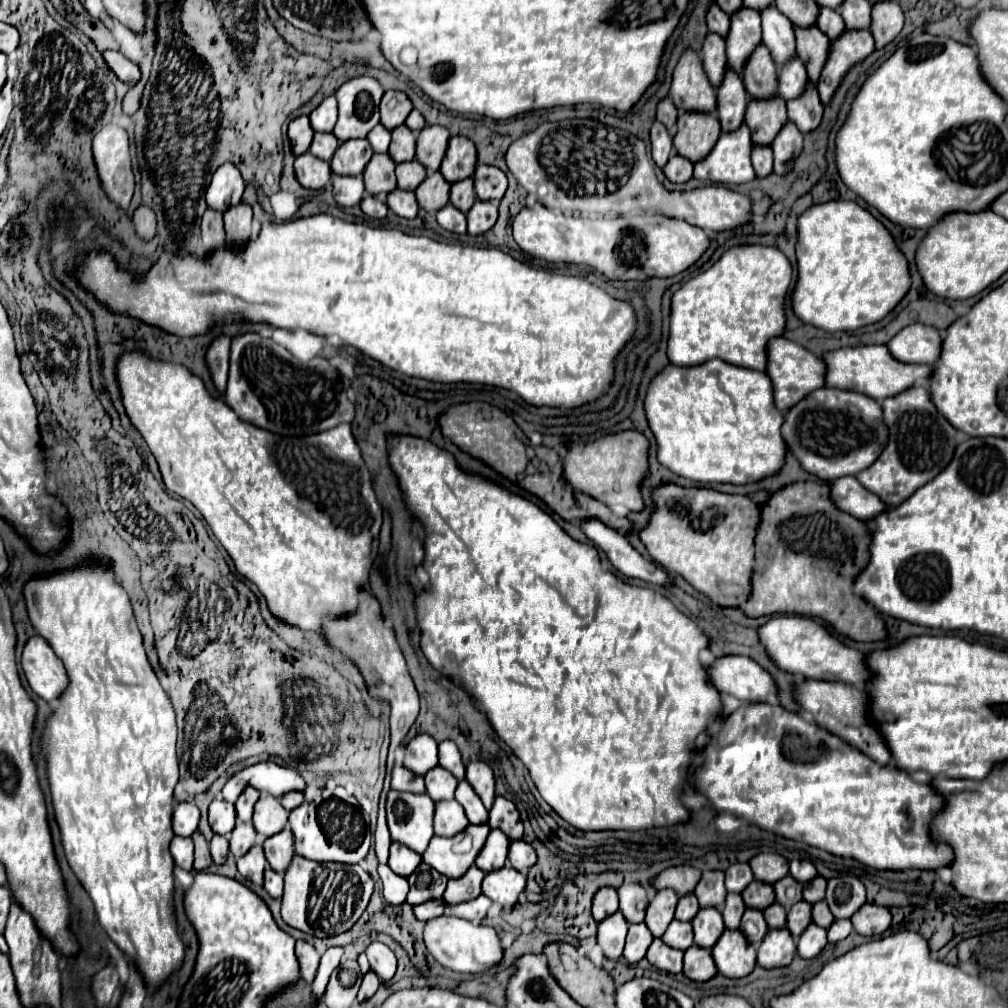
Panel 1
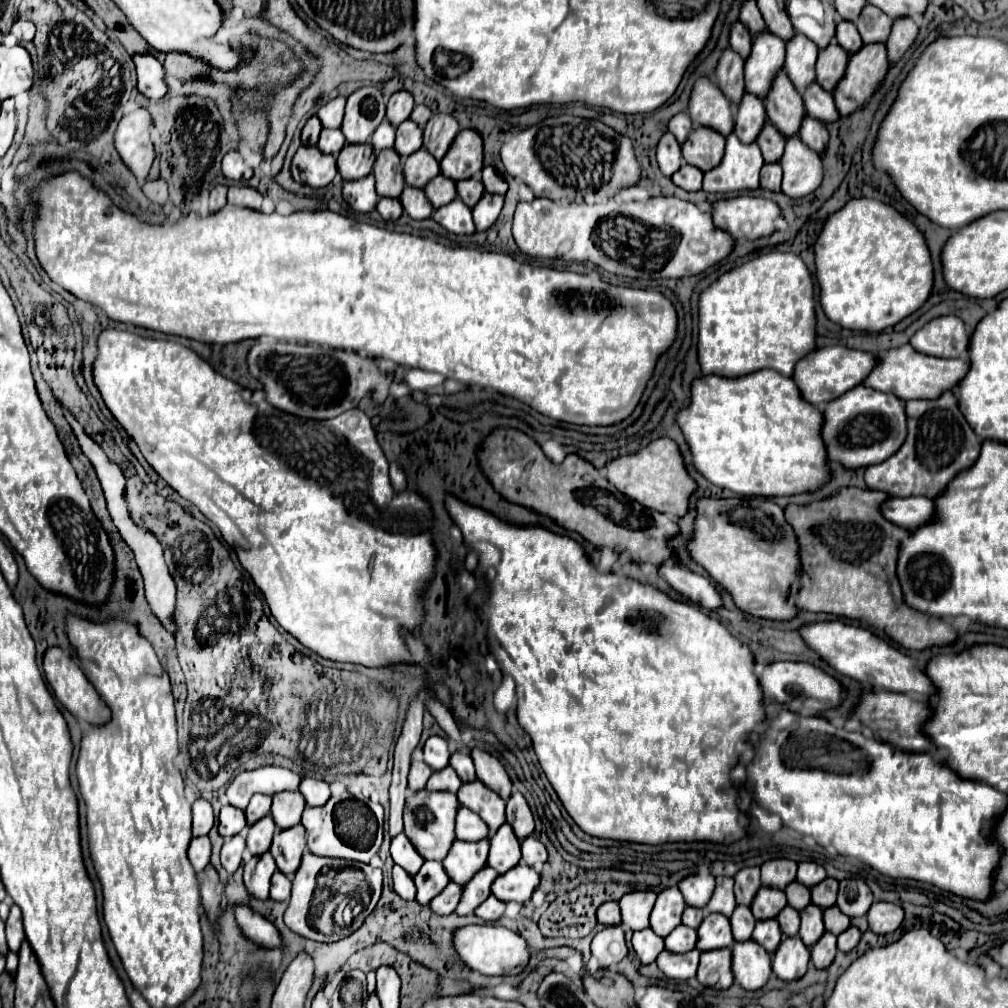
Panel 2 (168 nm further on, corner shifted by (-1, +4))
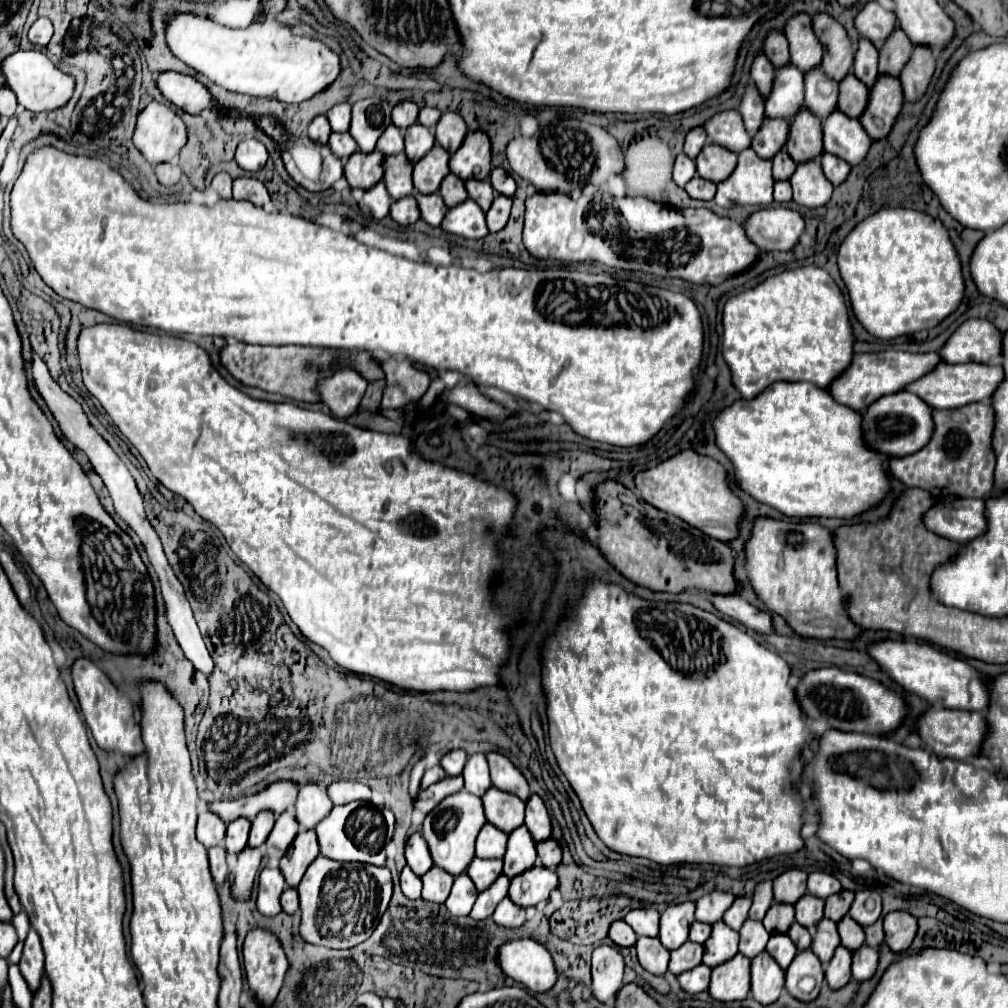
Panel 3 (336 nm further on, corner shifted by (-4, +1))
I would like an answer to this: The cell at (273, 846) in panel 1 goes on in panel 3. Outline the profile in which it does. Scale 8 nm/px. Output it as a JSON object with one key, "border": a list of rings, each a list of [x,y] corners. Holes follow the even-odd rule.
{"border":[[[314,830],[298,832],[294,842],[290,844],[290,848],[286,850],[286,854],[280,860],[280,870],[282,870],[288,886],[296,888],[300,884],[306,868],[310,866],[310,862],[318,854],[320,854],[320,850],[318,850],[318,842],[316,842]]]}

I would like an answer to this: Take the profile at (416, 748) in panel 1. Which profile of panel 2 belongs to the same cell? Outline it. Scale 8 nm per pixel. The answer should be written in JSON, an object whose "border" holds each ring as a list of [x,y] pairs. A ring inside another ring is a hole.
{"border":[[[429,737],[425,747],[423,747],[423,755],[425,755],[425,763],[431,767],[431,769],[443,769],[449,765],[449,757],[451,757],[451,751],[449,751],[449,745],[443,737]]]}

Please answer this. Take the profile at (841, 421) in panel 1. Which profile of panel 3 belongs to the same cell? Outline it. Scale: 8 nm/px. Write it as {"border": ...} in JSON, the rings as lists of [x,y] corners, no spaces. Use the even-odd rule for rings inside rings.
{"border":[[[906,390],[886,394],[884,398],[872,402],[866,412],[862,412],[862,440],[866,446],[870,446],[870,450],[888,458],[914,454],[926,446],[926,438],[930,438],[930,410],[930,406]]]}

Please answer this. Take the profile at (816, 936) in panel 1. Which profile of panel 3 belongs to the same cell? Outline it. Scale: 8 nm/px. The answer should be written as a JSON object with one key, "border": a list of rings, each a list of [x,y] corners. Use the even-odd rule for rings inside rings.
{"border":[[[838,946],[838,950],[834,952],[834,958],[826,966],[824,978],[832,990],[848,984],[848,980],[852,978],[852,974],[850,974],[850,950],[846,950],[844,946]]]}

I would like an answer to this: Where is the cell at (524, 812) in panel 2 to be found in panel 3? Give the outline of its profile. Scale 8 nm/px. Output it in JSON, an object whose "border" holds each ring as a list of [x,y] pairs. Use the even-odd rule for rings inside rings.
{"border":[[[532,794],[526,802],[526,818],[524,818],[524,824],[530,832],[530,836],[540,842],[540,840],[546,840],[550,838],[550,818],[548,818],[548,810],[544,806],[544,802]]]}

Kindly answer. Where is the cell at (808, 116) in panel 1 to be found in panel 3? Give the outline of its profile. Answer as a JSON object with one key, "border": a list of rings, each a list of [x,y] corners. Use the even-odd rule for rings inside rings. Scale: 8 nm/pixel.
{"border":[[[822,152],[822,154],[820,154],[820,164],[822,164],[822,168],[824,168],[826,178],[828,178],[834,186],[840,184],[840,182],[844,182],[844,178],[846,178],[848,172],[850,172],[850,164],[848,164],[846,160],[842,160],[842,158],[834,156],[834,154],[828,154],[828,152]]]}

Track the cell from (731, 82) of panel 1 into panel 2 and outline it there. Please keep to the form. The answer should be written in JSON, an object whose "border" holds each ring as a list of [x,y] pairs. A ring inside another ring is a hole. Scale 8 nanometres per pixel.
{"border":[[[745,93],[735,119],[735,135],[739,137],[739,141],[753,143],[759,137],[759,131],[763,129],[765,121],[767,121],[767,113],[763,101],[755,95]]]}

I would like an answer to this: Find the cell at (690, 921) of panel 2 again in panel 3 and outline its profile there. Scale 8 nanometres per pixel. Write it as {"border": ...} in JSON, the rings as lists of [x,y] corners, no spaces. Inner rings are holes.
{"border":[[[694,922],[694,924],[690,926],[690,940],[692,940],[692,942],[698,942],[698,944],[704,944],[706,938],[710,936],[710,930],[712,930],[710,924]]]}

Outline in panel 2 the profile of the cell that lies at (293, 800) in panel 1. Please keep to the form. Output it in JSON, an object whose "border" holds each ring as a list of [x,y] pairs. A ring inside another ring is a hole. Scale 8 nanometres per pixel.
{"border":[[[305,779],[301,783],[301,793],[311,807],[323,807],[323,803],[327,803],[327,799],[331,797],[329,783],[323,779]]]}

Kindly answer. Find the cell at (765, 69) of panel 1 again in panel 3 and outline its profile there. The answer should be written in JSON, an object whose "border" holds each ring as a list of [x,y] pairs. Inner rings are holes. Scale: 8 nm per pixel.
{"border":[[[800,108],[790,118],[786,150],[796,162],[818,158],[818,154],[822,154],[822,126],[820,120],[816,122],[816,116],[808,108]]]}

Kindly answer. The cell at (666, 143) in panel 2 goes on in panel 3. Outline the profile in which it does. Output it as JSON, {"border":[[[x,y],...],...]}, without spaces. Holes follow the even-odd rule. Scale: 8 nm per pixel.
{"border":[[[678,154],[676,160],[674,160],[674,172],[672,172],[674,182],[676,182],[678,186],[684,186],[690,178],[694,178],[694,174],[696,174],[694,160],[688,158],[686,154]]]}

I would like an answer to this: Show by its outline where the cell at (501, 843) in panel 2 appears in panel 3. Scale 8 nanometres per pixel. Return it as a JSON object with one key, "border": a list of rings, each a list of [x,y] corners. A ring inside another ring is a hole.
{"border":[[[520,826],[508,834],[508,846],[506,846],[506,854],[502,858],[504,874],[508,878],[514,878],[534,866],[534,862],[536,862],[534,844],[536,842],[530,840],[530,832],[524,826]]]}

